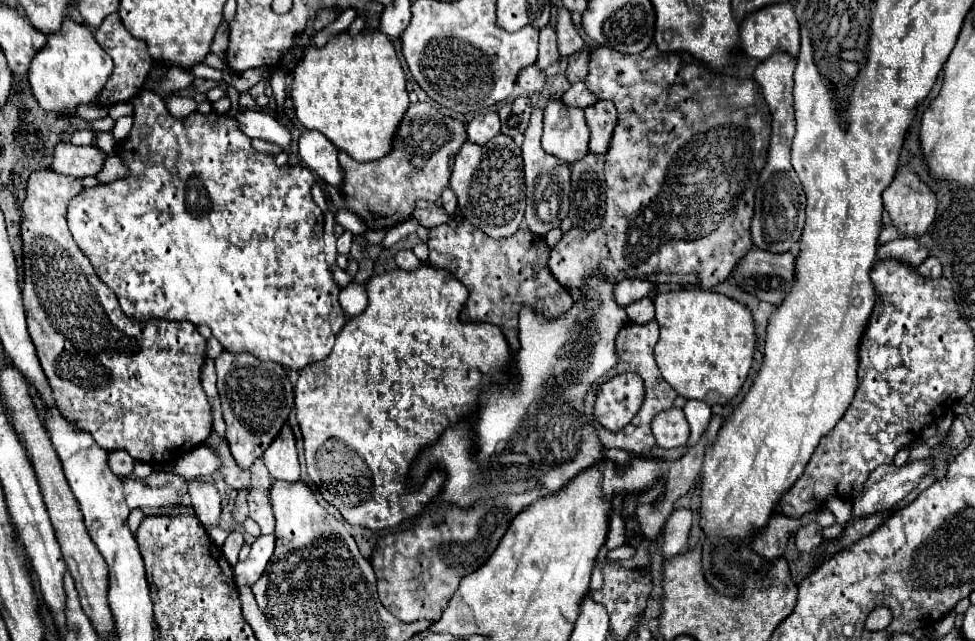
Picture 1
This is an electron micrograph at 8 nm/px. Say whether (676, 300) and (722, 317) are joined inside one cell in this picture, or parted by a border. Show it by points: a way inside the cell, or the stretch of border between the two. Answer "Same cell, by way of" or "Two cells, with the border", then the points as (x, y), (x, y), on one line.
Same cell, by way of (680, 316), (696, 316)

